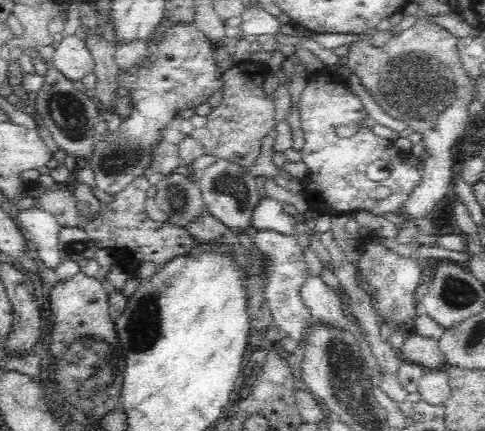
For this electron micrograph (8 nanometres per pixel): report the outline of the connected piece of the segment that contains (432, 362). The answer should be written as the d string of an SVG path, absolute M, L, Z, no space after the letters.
M425 333L406 335L406 341L398 355L403 362L419 365L426 369L443 369L445 355L439 350L439 339Z

